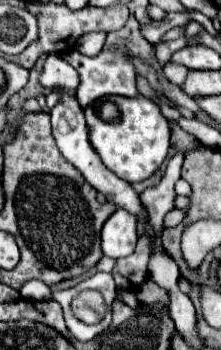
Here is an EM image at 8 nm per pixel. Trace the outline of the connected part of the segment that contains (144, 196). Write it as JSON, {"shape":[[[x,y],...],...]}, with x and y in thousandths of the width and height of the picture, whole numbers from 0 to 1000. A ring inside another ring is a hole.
{"shape":[[[828,437],[783,443],[765,454],[765,466],[756,466],[756,483],[747,483],[747,500],[738,500],[729,523],[638,551],[638,580],[656,586],[656,597],[674,609],[674,631],[683,631],[692,654],[719,671],[738,660],[738,620],[747,620],[747,609],[783,597],[783,574],[792,574],[783,529],[819,506],[819,471],[828,471]]]}

